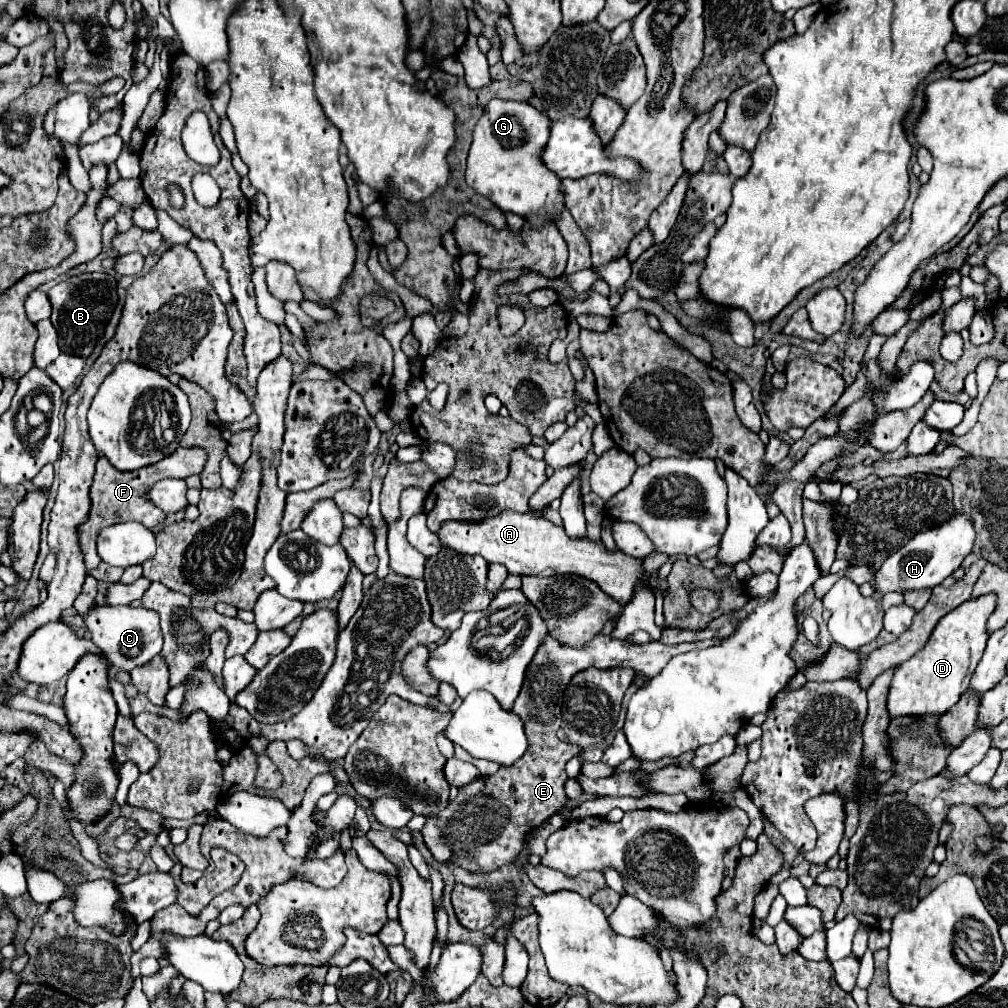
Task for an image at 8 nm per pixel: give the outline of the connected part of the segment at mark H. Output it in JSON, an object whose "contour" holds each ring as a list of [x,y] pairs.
{"contour":[[[958,514],[950,522],[944,522],[938,528],[916,534],[906,546],[896,550],[886,558],[886,562],[876,570],[874,590],[878,598],[884,598],[888,592],[910,592],[910,590],[926,590],[944,582],[956,568],[960,568],[966,554],[974,544],[974,528],[968,516]]]}

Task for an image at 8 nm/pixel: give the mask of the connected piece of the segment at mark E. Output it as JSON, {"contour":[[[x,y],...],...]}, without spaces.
{"contour":[[[598,634],[590,644],[586,644],[584,648],[566,648],[560,646],[554,638],[546,638],[544,644],[538,648],[538,654],[534,656],[532,664],[526,670],[526,680],[522,684],[518,702],[514,702],[512,712],[516,712],[522,720],[524,720],[524,728],[526,728],[526,738],[528,744],[534,744],[534,748],[528,748],[526,754],[514,764],[514,766],[502,766],[494,776],[480,776],[478,780],[474,780],[468,786],[462,786],[458,790],[458,796],[454,800],[450,800],[450,804],[438,814],[438,816],[428,816],[426,824],[422,828],[422,836],[426,846],[430,848],[430,852],[434,854],[434,858],[438,862],[450,862],[454,860],[456,864],[460,864],[462,868],[468,870],[484,870],[484,872],[492,872],[500,866],[512,864],[514,858],[524,850],[524,838],[526,832],[532,826],[542,824],[548,816],[556,814],[564,802],[566,802],[566,792],[564,792],[564,784],[568,780],[566,776],[566,762],[580,754],[578,746],[566,744],[562,742],[556,732],[560,728],[560,708],[562,708],[562,694],[570,682],[570,678],[584,668],[596,666],[596,668],[622,668],[622,666],[630,666],[634,668],[634,672],[642,672],[646,678],[654,678],[668,662],[670,658],[682,654],[682,652],[690,652],[690,650],[702,650],[702,648],[710,648],[718,642],[722,642],[724,638],[712,638],[712,640],[704,640],[704,642],[684,642],[684,644],[662,644],[662,642],[646,642],[646,644],[626,644],[624,640],[612,640],[610,636],[602,636]]]}

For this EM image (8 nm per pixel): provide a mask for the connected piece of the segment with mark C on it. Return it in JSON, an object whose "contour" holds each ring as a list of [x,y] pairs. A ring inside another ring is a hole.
{"contour":[[[94,606],[84,616],[84,624],[92,642],[102,650],[108,662],[122,672],[132,672],[134,668],[144,666],[162,650],[160,618],[154,610],[132,606]]]}

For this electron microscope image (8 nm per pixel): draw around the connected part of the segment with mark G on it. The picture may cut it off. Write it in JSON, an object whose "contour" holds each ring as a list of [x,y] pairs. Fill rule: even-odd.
{"contour":[[[490,100],[474,128],[466,168],[468,186],[492,200],[500,210],[514,212],[536,228],[554,224],[566,210],[566,196],[562,180],[542,162],[542,148],[548,138],[550,120],[544,112],[528,102]]]}

